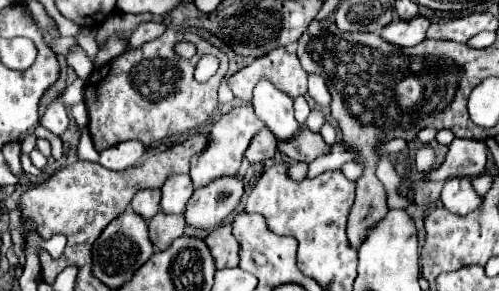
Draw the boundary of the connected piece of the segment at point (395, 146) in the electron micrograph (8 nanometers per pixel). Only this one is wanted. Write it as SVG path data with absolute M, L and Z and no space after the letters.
M393 139L393 141L389 141L389 143L383 143L383 145L379 145L379 153L387 153L387 155L391 155L391 153L399 153L399 151L403 151L407 147L407 143L403 141L403 139Z

